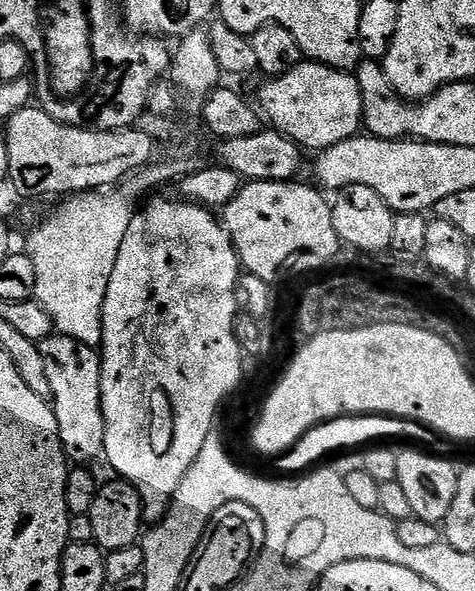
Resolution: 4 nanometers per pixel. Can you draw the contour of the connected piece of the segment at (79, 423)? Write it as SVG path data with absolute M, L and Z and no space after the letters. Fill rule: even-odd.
M54 332L38 345L42 352L42 360L46 360L46 376L50 376L50 402L56 411L64 454L69 463L77 467L87 467L90 464L88 462L101 461L104 458L106 440L106 424L100 407L101 355L93 347L59 332Z

